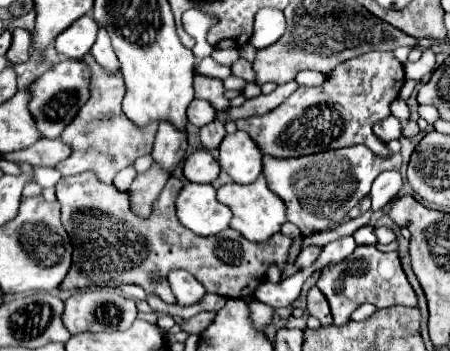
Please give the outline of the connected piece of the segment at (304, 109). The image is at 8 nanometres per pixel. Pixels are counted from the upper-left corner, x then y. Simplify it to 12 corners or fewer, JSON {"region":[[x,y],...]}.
{"region":[[391,52],[341,62],[237,120],[279,158],[363,144],[405,82]]}

